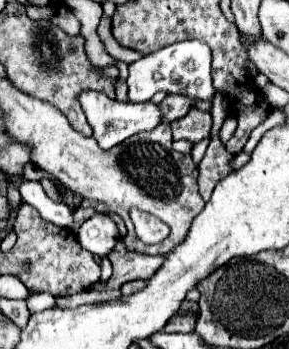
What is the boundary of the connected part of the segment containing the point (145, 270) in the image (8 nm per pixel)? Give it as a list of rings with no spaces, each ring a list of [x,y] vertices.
[[[118,241],[114,249],[114,275],[108,283],[96,283],[90,289],[104,291],[104,289],[120,289],[124,283],[134,279],[150,279],[160,267],[164,265],[162,255],[144,255],[128,251],[122,241]]]

